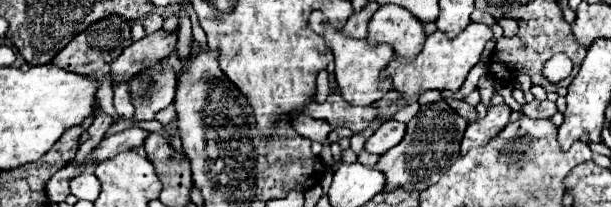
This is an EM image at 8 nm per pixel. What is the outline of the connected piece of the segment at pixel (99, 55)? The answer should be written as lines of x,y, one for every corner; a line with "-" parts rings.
107,18
101,20
99,24
95,22
95,26
89,26
85,32
81,32
77,38
73,38
73,42
69,42
55,58
53,64
83,76
93,76
99,80
99,90
97,90
97,100
99,100
99,108
101,112
105,112
107,116
111,116
115,122
119,120
115,106
113,106
113,84
109,80
109,70
111,70
111,62
123,52
123,48
127,48
131,44
131,26
127,22
121,22
121,18

